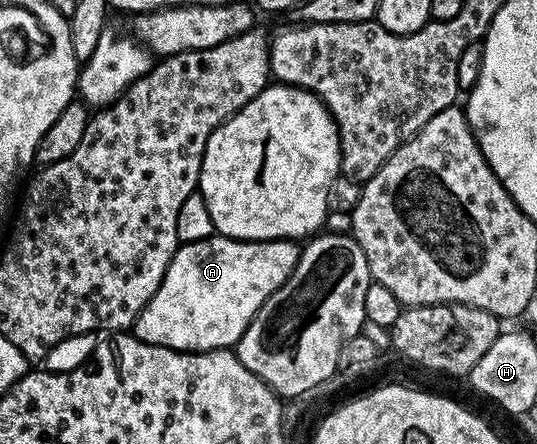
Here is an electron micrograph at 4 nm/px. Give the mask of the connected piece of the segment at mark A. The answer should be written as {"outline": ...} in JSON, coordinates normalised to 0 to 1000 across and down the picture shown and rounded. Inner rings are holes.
{"outline":[[[397,529],[337,550],[279,682],[257,709],[250,755],[261,768],[337,791],[423,786],[458,745],[473,709],[540,628],[561,554],[544,538],[438,543]]]}

